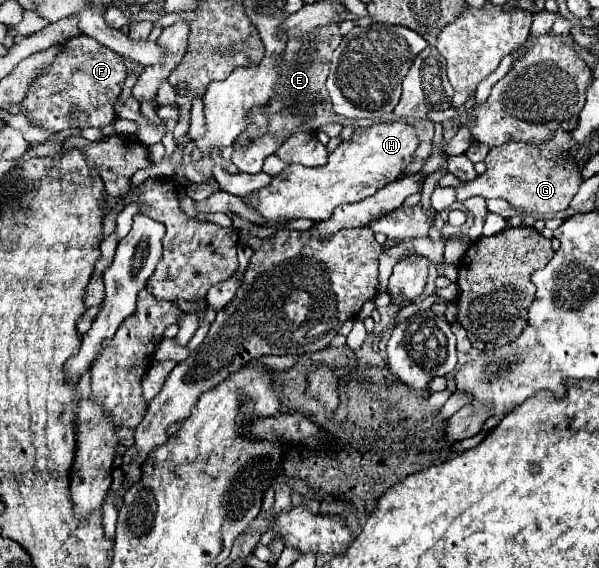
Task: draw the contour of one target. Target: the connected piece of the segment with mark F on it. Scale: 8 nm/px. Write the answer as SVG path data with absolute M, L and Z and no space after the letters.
M84 34L70 38L58 52L54 62L32 82L26 98L22 100L24 116L32 126L40 126L50 132L66 128L104 128L114 116L112 98L120 96L126 80L126 66L122 58Z

